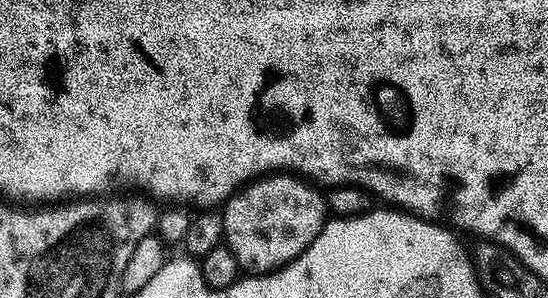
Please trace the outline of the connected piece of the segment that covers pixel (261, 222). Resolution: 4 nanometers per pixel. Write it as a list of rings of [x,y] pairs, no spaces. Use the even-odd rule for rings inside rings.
[[[277,172],[257,178],[228,199],[222,208],[223,245],[234,252],[241,271],[255,276],[280,270],[316,239],[329,217],[325,195],[319,192],[313,183],[291,172]]]

